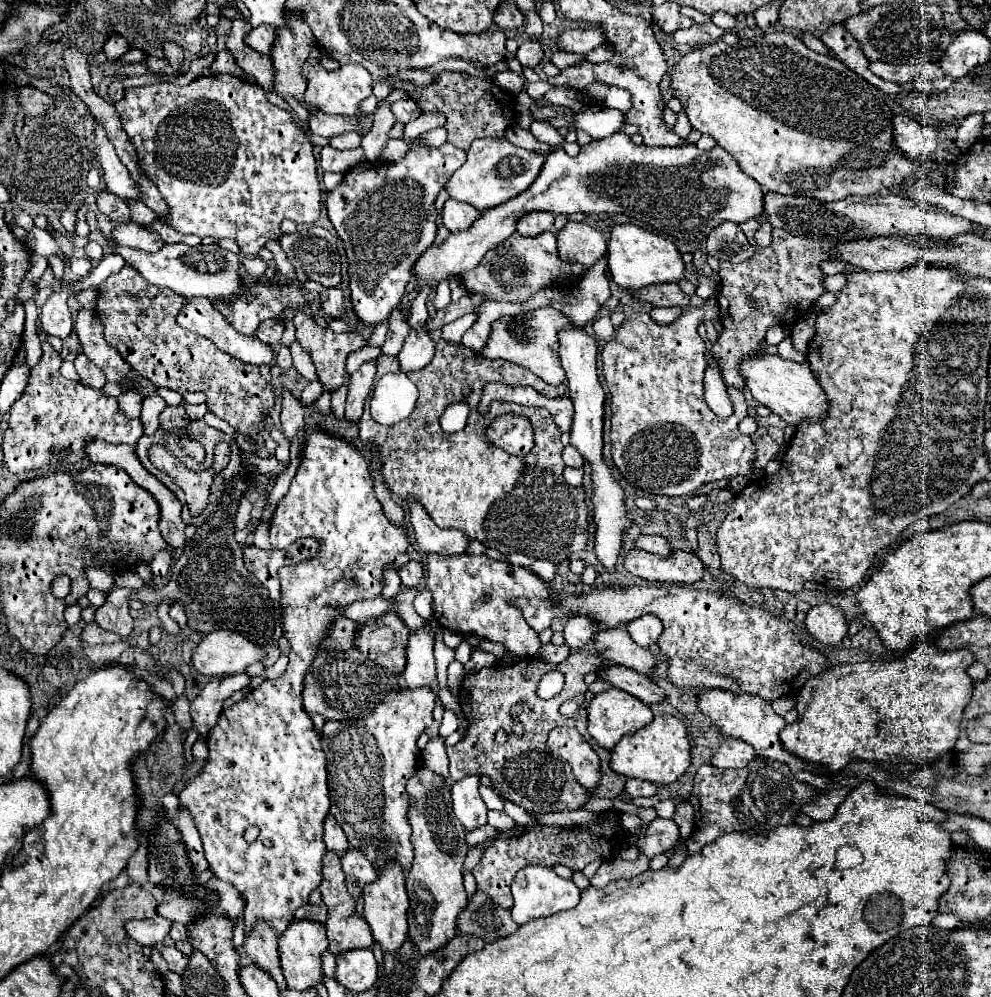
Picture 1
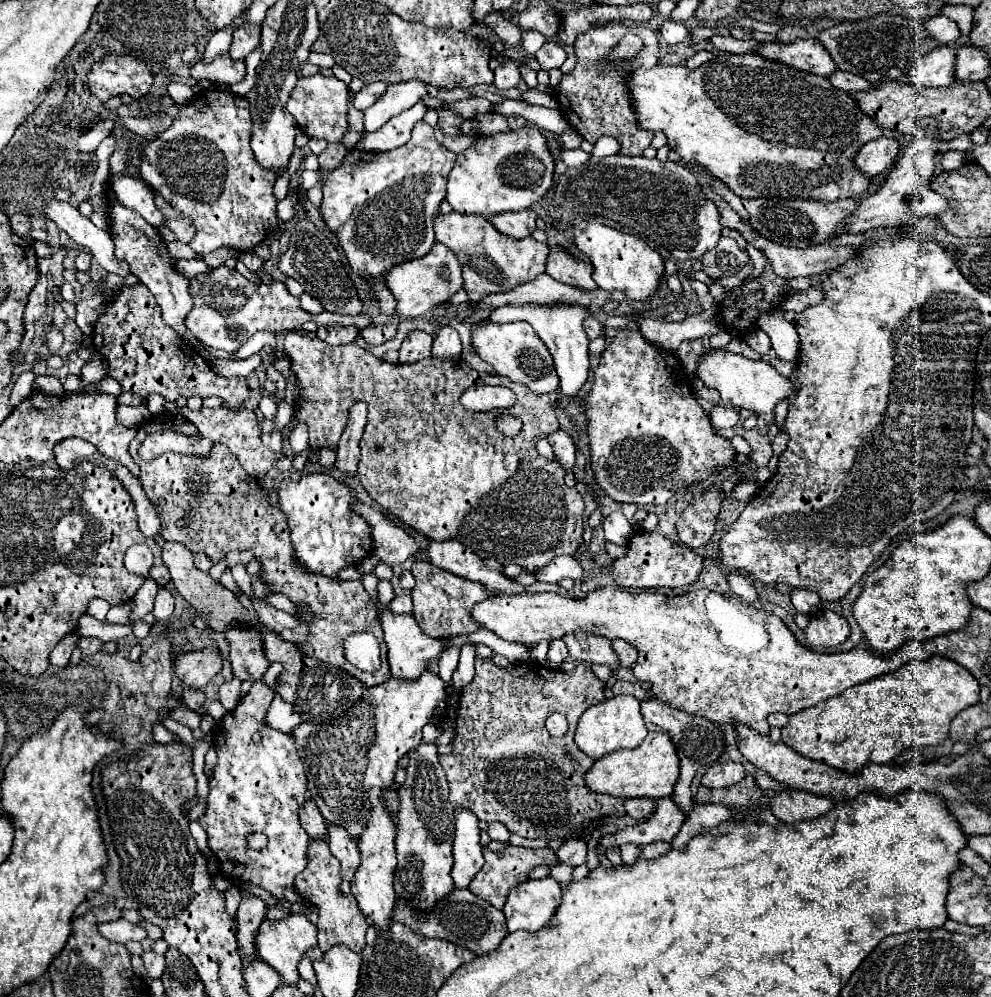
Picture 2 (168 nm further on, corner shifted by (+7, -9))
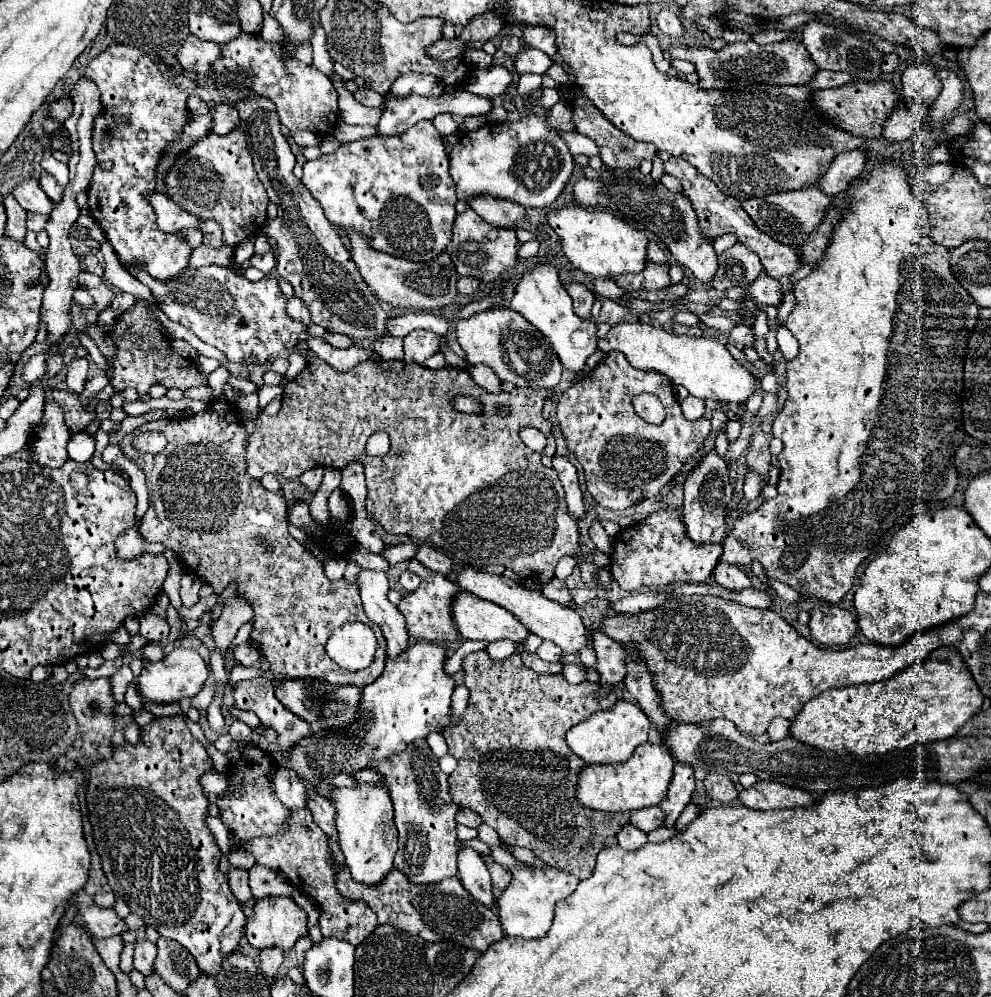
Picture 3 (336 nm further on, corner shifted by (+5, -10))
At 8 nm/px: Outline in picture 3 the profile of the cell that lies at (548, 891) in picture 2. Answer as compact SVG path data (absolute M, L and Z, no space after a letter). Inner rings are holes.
M514 868L512 880L502 892L502 896L496 900L498 904L498 916L504 934L508 936L520 936L520 938L542 938L550 930L554 906L560 900L566 900L576 890L580 878L566 870L554 870L554 868Z

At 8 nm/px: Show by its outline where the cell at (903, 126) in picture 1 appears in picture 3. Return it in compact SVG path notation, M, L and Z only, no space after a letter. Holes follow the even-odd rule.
M858 148L852 152L842 152L842 154L834 156L828 170L814 186L820 188L828 196L840 194L850 186L852 180L856 180L864 174L864 166L866 166L866 152L864 150Z

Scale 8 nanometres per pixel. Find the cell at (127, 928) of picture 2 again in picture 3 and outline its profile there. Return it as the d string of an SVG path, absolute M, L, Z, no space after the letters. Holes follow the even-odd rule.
M78 904L78 912L84 924L88 926L88 930L98 938L110 938L128 930L124 920L118 918L112 908L100 908L96 904L90 904L90 906Z

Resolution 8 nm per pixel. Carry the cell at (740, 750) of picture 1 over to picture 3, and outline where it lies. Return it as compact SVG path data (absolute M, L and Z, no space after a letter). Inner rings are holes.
M710 774L704 780L704 788L706 788L706 794L710 798L714 798L718 802L724 802L724 804L738 798L734 782L728 776L722 776L722 774Z

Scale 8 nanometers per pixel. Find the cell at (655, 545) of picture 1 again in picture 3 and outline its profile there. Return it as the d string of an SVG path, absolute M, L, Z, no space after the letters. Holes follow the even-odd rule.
M590 526L590 538L596 544L596 548L604 554L612 554L612 538L604 532L602 526Z

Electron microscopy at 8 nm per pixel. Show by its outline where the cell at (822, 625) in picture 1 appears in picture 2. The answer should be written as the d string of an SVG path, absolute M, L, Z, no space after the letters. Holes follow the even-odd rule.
M820 609L810 617L810 623L804 633L812 647L828 649L844 643L850 635L850 627L842 615L830 609Z

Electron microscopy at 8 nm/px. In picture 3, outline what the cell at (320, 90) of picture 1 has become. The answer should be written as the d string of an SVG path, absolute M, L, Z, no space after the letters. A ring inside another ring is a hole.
M242 34L220 46L222 46L222 60L214 62L214 88L220 92L224 104L234 106L238 100L244 100L250 96L266 96L268 100L276 104L278 118L288 130L310 130L318 134L330 134L338 118L338 94L332 82L322 72L318 72L314 66L306 66L298 62L296 58L280 60L280 44L264 42L264 38L260 36Z

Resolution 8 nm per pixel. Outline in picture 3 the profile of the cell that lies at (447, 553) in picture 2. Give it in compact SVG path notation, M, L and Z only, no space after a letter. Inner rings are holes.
M464 568L458 572L458 586L462 590L476 594L482 600L488 600L488 602L494 602L494 604L506 608L508 612L512 612L512 616L516 616L516 620L520 620L526 628L530 628L532 634L540 636L542 640L552 640L564 652L578 652L588 640L588 636L586 636L588 628L584 626L584 622L576 610L566 608L558 602L552 602L540 592L530 592L528 588L524 588L524 586L504 578L504 576L486 574L486 572L480 572L476 568Z

